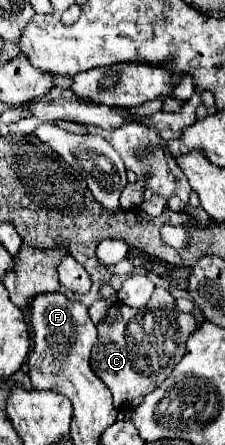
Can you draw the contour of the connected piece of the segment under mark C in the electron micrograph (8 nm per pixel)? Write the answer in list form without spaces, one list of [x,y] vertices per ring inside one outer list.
[[[155,289],[149,303],[141,309],[115,303],[103,323],[97,325],[99,343],[91,351],[93,373],[113,393],[117,411],[133,411],[147,393],[157,389],[185,355],[185,341],[195,331],[195,319],[175,309],[175,299],[167,289]]]

